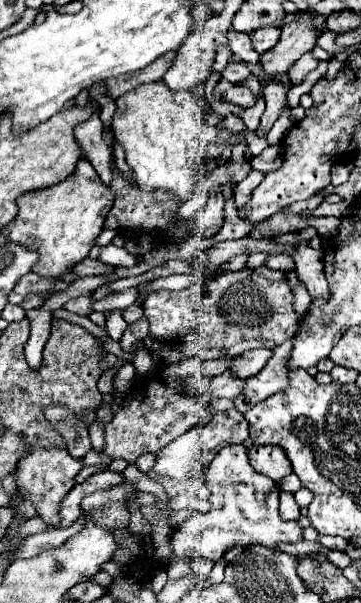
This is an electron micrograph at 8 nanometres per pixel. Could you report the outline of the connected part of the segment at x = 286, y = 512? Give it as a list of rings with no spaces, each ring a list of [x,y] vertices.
[[[281,493],[281,505],[279,505],[279,511],[285,519],[299,519],[301,515],[301,509],[297,505],[297,501],[293,499],[293,493]]]

